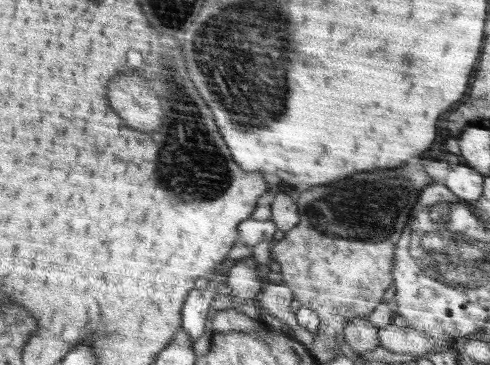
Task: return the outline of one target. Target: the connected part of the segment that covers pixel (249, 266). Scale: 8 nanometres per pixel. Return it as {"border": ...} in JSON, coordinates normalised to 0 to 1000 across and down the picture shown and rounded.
{"border":[[[512,696],[502,707],[480,715],[480,721],[469,723],[465,748],[461,784],[469,792],[465,811],[473,816],[478,844],[488,847],[498,822],[522,825],[522,805],[529,805],[539,786],[533,770],[535,759],[531,753],[527,759],[527,712],[522,704]]]}

